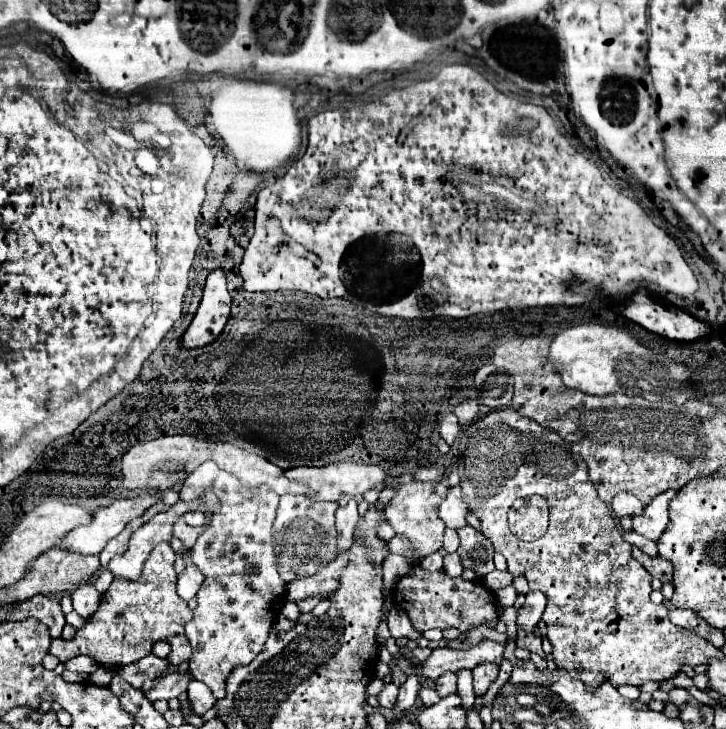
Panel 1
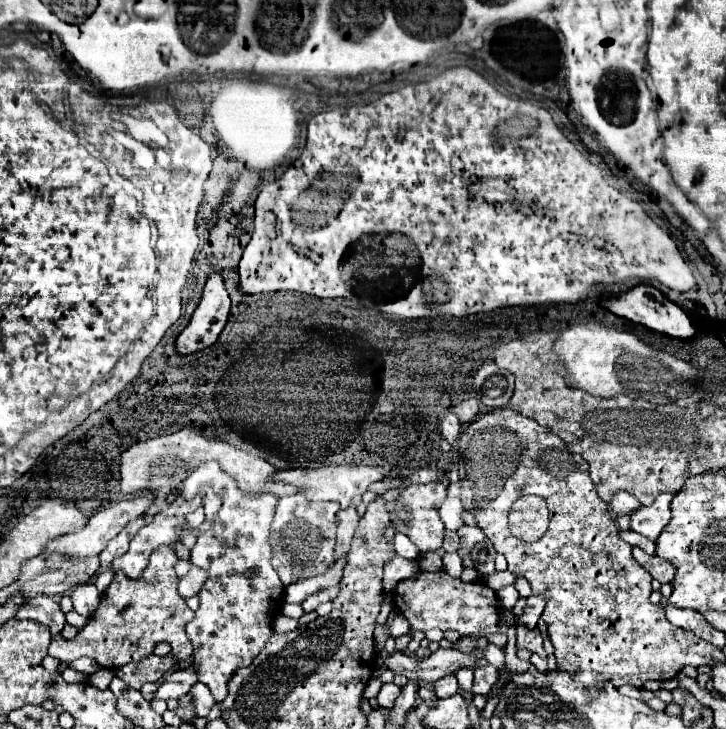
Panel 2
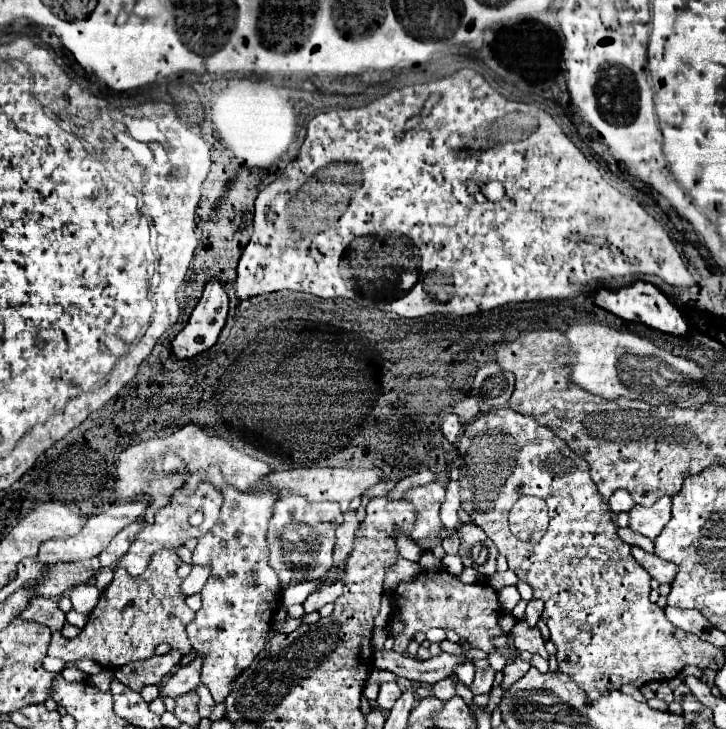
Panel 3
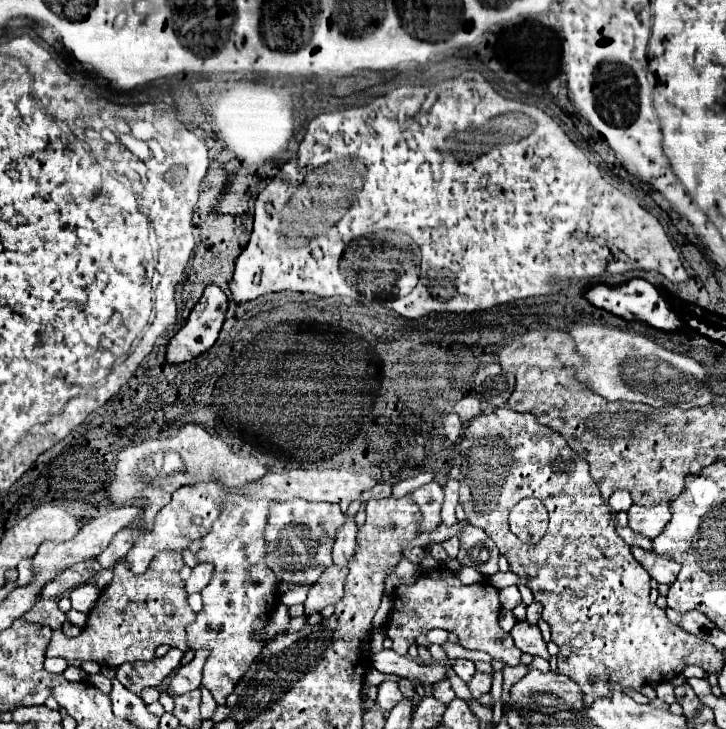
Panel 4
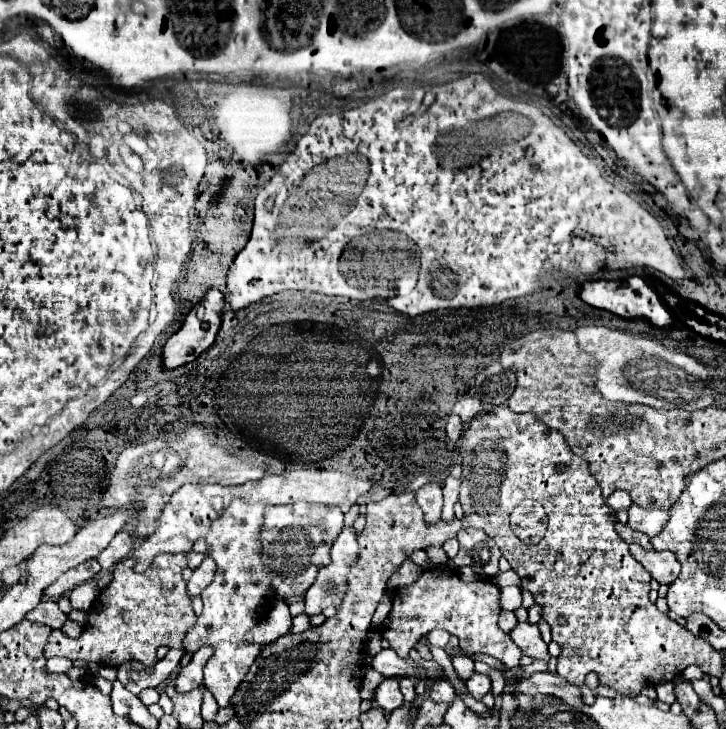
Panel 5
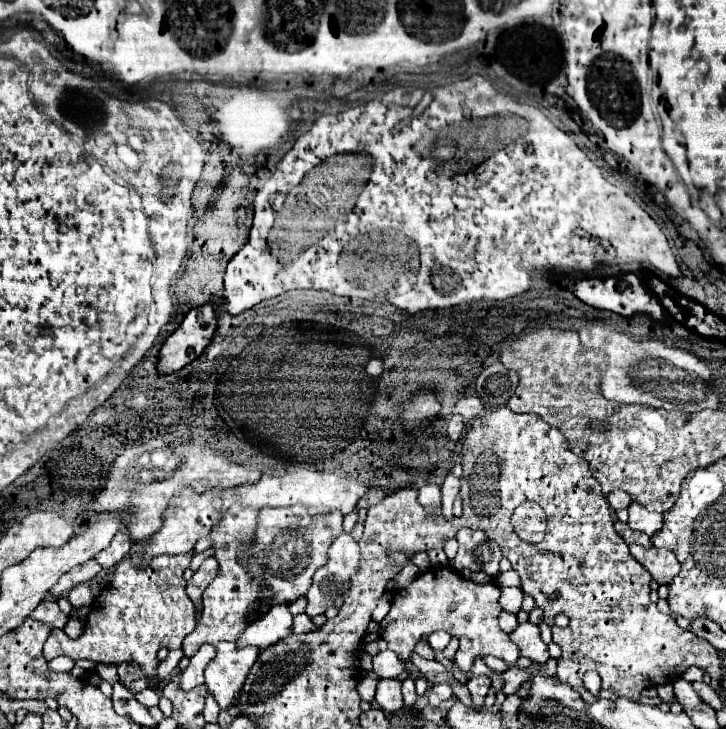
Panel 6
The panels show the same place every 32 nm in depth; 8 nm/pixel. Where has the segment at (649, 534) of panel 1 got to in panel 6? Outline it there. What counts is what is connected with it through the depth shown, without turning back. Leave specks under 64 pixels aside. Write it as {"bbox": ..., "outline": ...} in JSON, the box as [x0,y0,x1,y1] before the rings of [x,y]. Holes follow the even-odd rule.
{"bbox":[628,502,662,536],"outline":[[[632,502],[632,504],[628,506],[628,512],[630,512],[628,526],[630,526],[632,530],[646,532],[648,536],[654,536],[654,534],[660,530],[662,514],[650,512],[650,510],[646,510],[642,504],[636,504],[636,502]]]}

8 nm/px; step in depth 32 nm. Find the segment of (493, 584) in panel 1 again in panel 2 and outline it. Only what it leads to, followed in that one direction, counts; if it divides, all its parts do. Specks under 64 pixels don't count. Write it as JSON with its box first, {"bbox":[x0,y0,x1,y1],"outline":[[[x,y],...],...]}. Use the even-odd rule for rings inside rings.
{"bbox":[486,572,516,590],"outline":[[[494,572],[494,574],[490,574],[490,576],[486,576],[486,584],[492,588],[492,590],[500,590],[500,588],[504,588],[504,586],[508,586],[508,584],[514,584],[516,582],[516,576],[512,574],[512,572]]]}

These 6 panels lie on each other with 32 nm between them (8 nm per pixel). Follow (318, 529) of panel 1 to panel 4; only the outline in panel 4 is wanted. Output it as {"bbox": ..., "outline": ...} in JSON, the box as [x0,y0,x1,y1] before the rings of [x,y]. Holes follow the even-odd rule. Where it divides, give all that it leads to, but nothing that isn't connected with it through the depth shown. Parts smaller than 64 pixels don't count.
{"bbox":[264,500,344,594],"outline":[[[306,500],[276,502],[268,508],[268,524],[264,530],[266,564],[276,574],[280,594],[294,586],[314,584],[320,572],[332,564],[332,544],[338,528],[344,524],[344,514],[336,504],[312,504]]]}

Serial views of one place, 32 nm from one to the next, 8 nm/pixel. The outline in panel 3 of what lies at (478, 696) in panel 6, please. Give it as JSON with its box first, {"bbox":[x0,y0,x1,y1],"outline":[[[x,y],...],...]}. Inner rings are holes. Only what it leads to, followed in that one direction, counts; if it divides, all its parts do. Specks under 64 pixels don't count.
{"bbox":[470,668,494,696],"outline":[[[492,668],[486,670],[486,672],[476,670],[476,676],[474,676],[474,682],[472,682],[470,690],[472,690],[474,696],[478,696],[478,694],[488,694],[490,688],[492,688],[492,682],[494,682],[494,670],[492,670]]]}

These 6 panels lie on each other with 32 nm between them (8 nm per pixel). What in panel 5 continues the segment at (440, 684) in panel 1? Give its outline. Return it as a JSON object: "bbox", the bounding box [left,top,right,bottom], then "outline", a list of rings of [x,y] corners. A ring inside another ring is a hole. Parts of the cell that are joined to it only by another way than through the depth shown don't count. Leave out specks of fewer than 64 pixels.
{"bbox":[428,680,456,704],"outline":[[[442,680],[442,682],[434,682],[434,684],[432,684],[432,688],[430,688],[430,692],[428,692],[428,698],[430,698],[432,702],[436,702],[436,704],[440,704],[440,702],[452,702],[452,700],[456,698],[456,692],[454,692],[454,688],[450,686],[448,680]]]}

